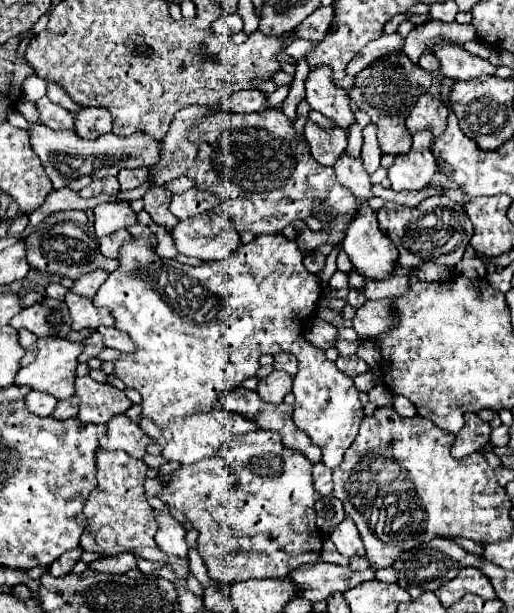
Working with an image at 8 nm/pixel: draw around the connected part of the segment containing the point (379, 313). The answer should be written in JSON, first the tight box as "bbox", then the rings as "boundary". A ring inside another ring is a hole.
{"bbox":[352,298,394,336],"boundary":[[[390,298],[384,300],[368,300],[362,308],[358,308],[356,316],[352,318],[354,330],[358,336],[378,336],[388,326],[394,326],[394,316],[392,316],[392,302]]]}

